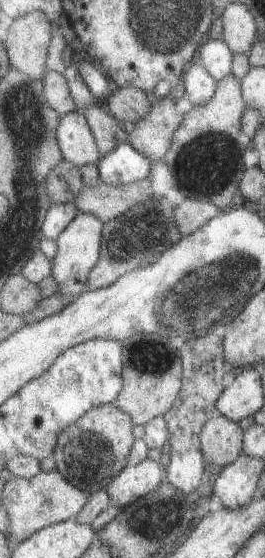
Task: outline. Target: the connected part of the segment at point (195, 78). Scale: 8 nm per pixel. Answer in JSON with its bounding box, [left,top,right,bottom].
[184,63,217,105]

